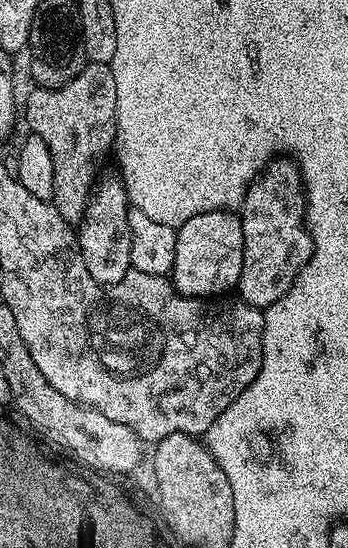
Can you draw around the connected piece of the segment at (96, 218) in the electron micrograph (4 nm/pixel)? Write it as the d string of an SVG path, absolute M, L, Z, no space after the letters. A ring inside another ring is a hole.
M103 176L95 184L86 213L76 229L78 249L82 253L84 267L88 267L88 275L92 275L92 279L96 279L96 283L103 287L120 283L120 279L124 279L124 275L131 269L128 215L132 206L126 199L121 176L113 176Z

